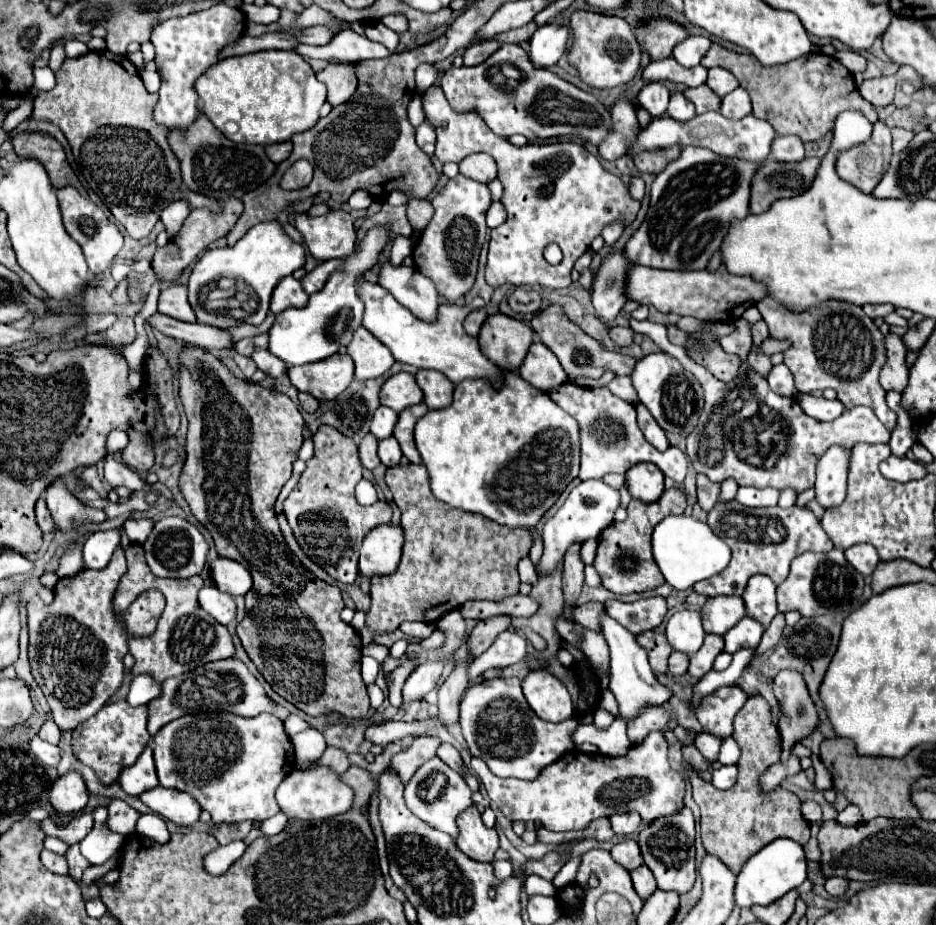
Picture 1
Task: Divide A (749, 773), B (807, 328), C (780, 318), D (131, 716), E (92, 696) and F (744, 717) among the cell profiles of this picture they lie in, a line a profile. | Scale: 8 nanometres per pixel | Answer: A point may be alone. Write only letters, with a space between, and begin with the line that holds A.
A F
B C
D
E

